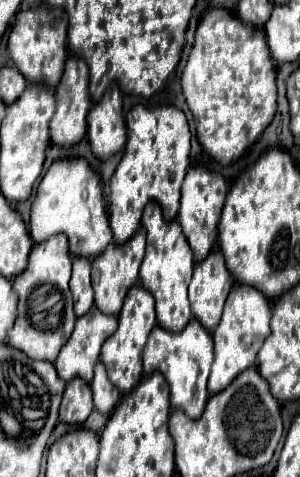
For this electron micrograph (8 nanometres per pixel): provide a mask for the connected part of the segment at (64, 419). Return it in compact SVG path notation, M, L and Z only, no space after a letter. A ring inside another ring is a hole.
M72 379L66 385L62 407L60 407L60 423L80 425L88 419L92 405L92 391L82 379Z

